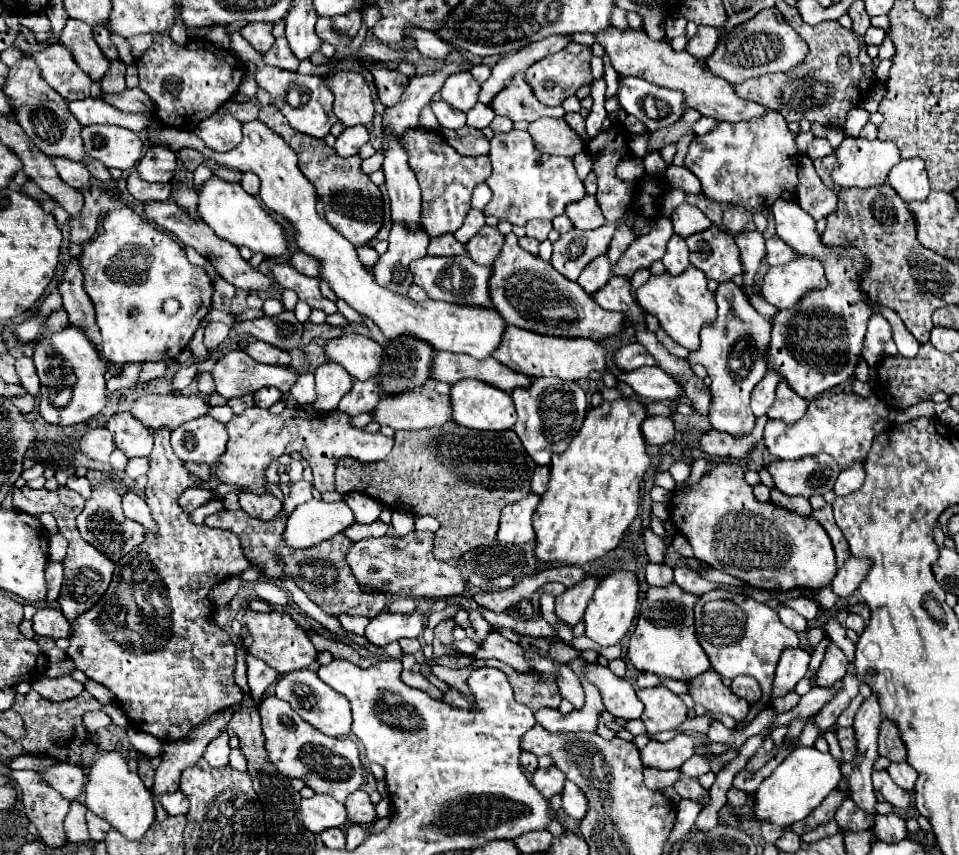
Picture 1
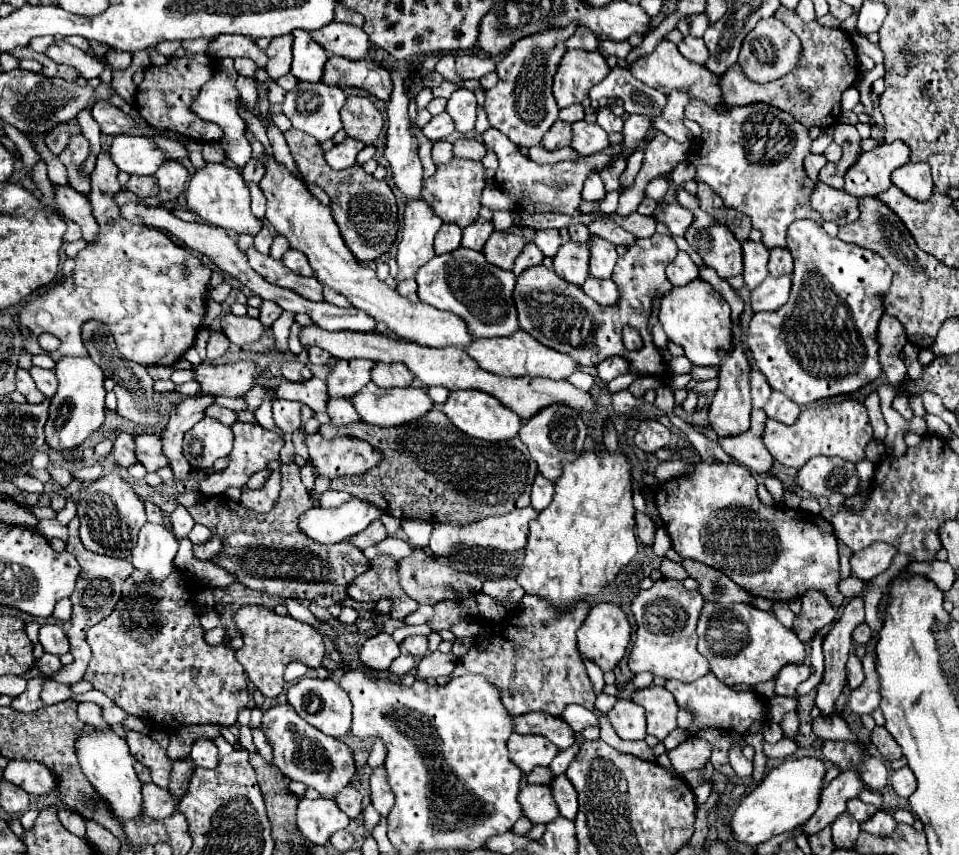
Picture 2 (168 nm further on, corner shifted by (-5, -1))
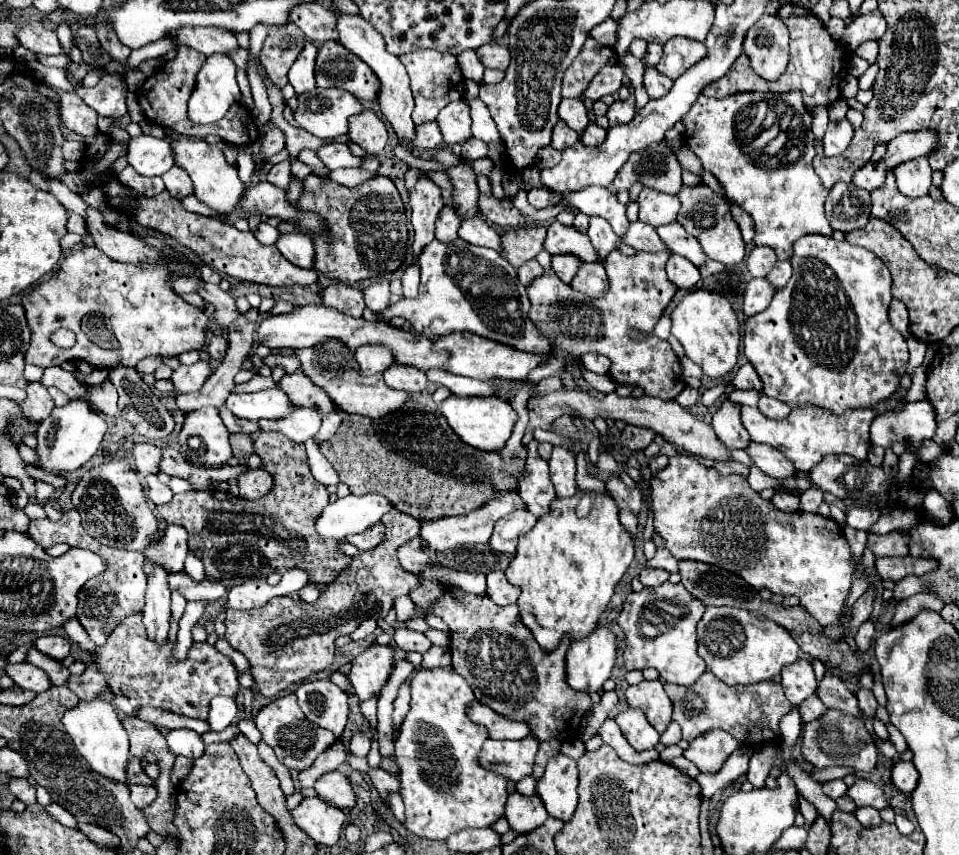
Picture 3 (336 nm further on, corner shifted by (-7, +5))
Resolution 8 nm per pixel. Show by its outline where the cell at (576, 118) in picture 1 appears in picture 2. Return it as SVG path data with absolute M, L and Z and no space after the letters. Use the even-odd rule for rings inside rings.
M585 121L573 123L573 141L571 141L571 147L579 155L599 153L607 145L609 145L609 135L597 123L585 123Z

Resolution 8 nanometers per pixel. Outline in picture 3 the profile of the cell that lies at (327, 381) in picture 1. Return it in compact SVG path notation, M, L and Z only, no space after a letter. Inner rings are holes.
M371 345L371 347L359 347L355 351L355 361L359 363L361 375L375 375L383 373L387 367L393 365L393 355L383 345Z

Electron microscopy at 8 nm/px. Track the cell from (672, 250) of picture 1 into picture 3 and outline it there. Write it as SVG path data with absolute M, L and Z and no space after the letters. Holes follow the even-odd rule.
M671 255L667 261L667 275L669 281L673 281L677 287L681 289L693 289L697 285L697 281L701 279L699 269L689 261L683 259L681 255Z

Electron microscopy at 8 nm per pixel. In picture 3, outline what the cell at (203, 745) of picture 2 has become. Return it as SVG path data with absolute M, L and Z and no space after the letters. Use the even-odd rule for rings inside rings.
M191 729L169 731L167 745L171 745L171 751L175 755L185 755L189 759L197 759L199 755L203 755L203 749L205 749L203 737Z

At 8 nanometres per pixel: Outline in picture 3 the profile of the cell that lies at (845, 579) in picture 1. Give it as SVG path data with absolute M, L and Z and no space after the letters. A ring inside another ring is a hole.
M897 531L887 533L887 535L869 533L867 549L871 549L875 559L879 559L879 557L903 557L909 553L907 537L903 533L897 533Z

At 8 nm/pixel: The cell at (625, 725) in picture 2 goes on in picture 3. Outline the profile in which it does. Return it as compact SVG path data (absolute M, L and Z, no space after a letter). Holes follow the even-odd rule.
M629 707L627 711L619 713L615 717L615 723L621 727L623 737L637 749L651 749L659 743L659 733L649 725L649 721L645 719L641 709L633 709Z

